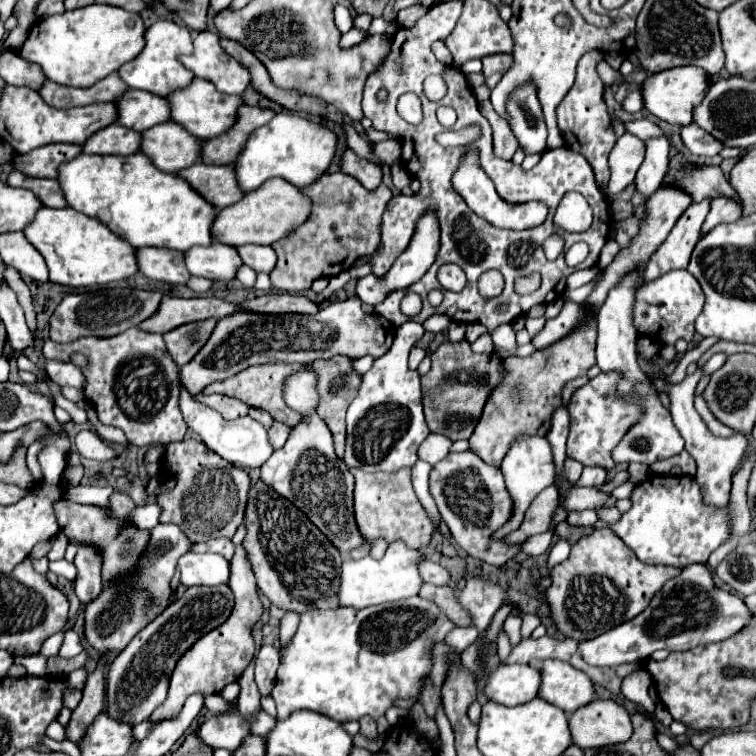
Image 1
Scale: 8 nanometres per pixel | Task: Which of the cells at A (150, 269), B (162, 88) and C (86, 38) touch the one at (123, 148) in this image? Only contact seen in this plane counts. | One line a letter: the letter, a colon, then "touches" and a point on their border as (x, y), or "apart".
A: apart
B: apart
C: apart

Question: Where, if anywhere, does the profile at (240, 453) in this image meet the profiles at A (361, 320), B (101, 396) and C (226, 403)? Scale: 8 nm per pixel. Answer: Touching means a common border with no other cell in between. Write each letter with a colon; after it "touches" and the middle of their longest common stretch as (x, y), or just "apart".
A: touches (187, 388)
B: touches (179, 408)
C: touches (216, 410)

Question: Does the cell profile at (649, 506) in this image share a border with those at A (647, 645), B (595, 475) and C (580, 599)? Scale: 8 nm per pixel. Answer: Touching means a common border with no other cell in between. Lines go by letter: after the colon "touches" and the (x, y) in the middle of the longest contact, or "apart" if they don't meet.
A: touches (695, 563)
B: apart
C: touches (635, 553)

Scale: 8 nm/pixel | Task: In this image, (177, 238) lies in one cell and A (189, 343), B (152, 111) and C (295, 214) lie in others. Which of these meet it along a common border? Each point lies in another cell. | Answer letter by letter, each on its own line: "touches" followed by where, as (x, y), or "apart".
A: apart
B: apart
C: touches (211, 226)

